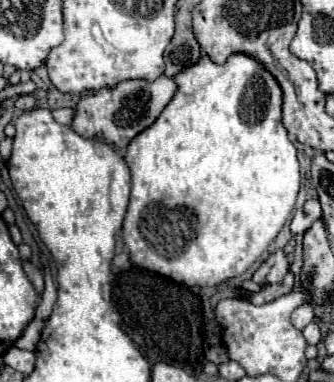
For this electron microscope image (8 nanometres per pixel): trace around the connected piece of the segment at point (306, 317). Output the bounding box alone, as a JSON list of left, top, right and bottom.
[291,303,315,329]

